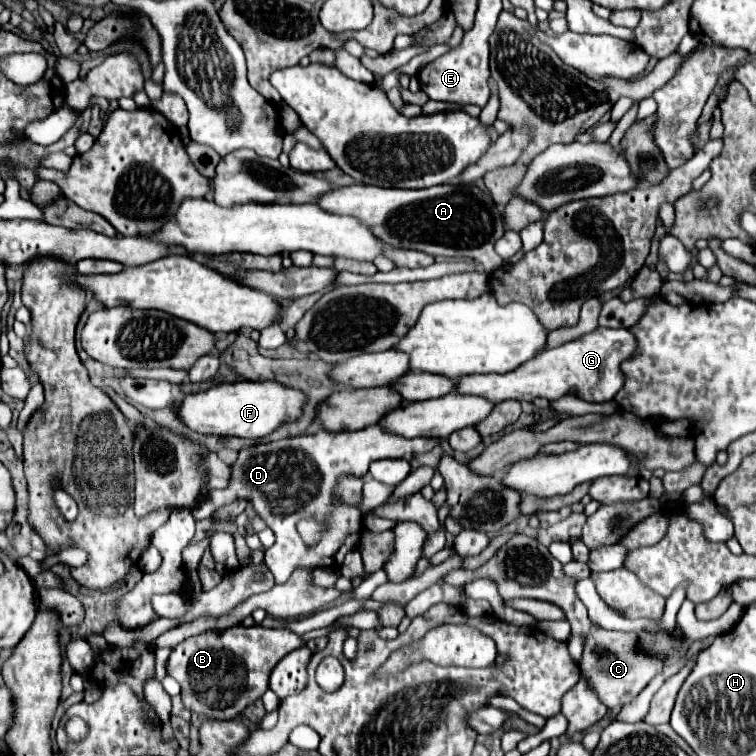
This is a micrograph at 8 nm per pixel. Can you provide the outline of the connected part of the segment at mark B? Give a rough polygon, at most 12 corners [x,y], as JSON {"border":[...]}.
{"border":[[235,626],[187,638],[167,674],[185,708],[237,718],[303,640]]}

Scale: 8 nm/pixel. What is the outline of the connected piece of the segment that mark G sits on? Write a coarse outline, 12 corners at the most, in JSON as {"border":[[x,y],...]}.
{"border":[[597,328],[507,374],[465,376],[493,402],[609,402],[637,338]]}

